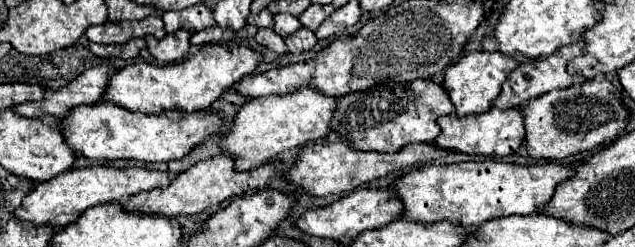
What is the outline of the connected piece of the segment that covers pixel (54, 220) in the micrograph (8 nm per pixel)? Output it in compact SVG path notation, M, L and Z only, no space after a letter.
M88 166L88 168L74 168L66 170L46 182L40 182L32 188L32 192L22 200L22 206L16 208L16 218L32 222L36 226L52 226L52 228L64 228L66 224L74 222L86 208L96 204L108 204L108 202L124 202L130 196L138 194L140 190L154 190L164 188L170 184L170 174L156 172L156 170L144 170L144 168L110 168L110 166Z

